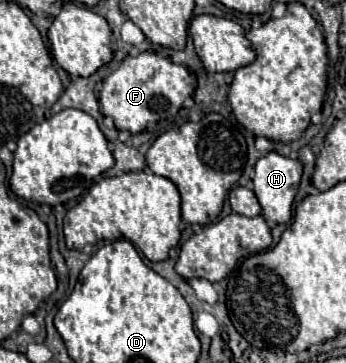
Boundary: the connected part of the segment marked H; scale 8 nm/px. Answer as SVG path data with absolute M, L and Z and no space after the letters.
M268 152L256 162L254 194L266 222L284 224L292 218L292 202L300 184L302 164L298 160Z

